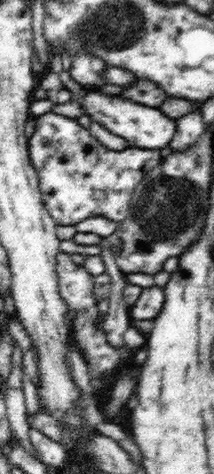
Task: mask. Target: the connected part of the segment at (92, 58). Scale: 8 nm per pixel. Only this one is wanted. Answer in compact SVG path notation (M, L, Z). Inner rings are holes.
M79 53L71 56L72 65L69 74L83 87L100 89L106 84L101 79L101 72L105 70L105 62L97 55L89 53Z

